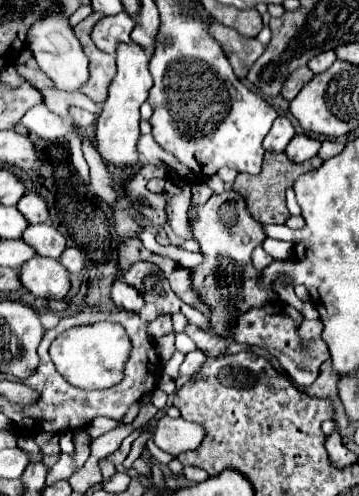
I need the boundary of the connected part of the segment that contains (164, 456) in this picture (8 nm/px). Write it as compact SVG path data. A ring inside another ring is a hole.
M150 438L147 441L146 449L149 451L151 456L163 466L166 466L171 460L175 458L174 456L171 456L170 454L163 452L160 448L158 448L154 443L153 438Z

